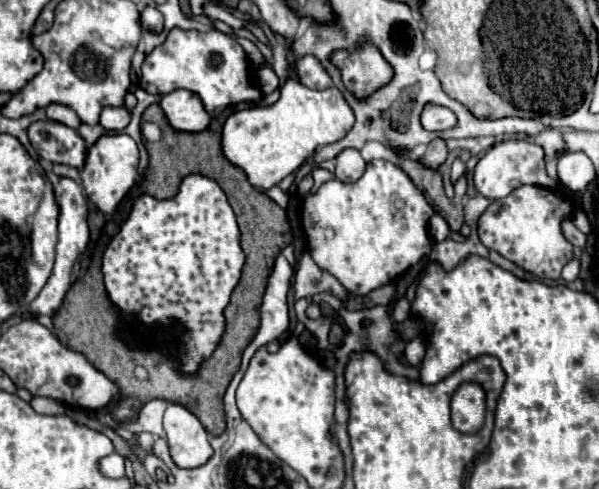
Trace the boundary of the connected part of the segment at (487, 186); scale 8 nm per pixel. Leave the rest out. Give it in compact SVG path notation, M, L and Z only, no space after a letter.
M506 141L486 151L486 155L476 163L472 173L474 189L484 195L486 199L502 199L510 191L518 189L520 185L540 185L540 187L556 187L556 181L546 175L544 169L544 149L532 145L528 141Z

